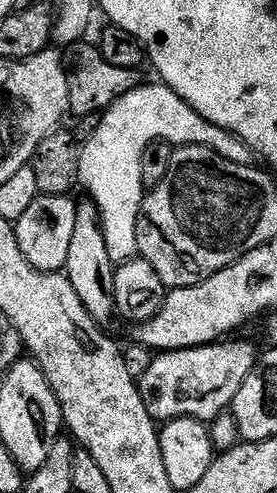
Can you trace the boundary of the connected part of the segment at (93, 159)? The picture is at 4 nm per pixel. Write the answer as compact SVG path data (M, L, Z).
M163 84L136 86L112 106L100 114L98 132L80 147L81 187L88 189L87 197L96 203L100 223L106 236L106 248L110 248L110 260L114 264L129 262L138 254L138 216L146 193L142 186L142 152L152 142L170 142L173 147L205 146L234 164L251 166L252 149L238 136L218 124L210 124L182 96Z

